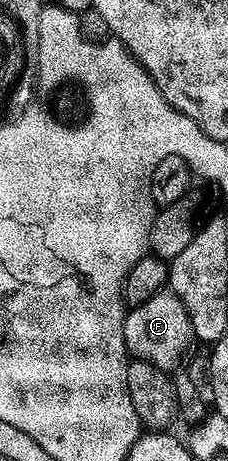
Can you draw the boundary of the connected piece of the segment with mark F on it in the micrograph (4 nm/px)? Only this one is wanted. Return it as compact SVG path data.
M170 289L158 291L149 297L149 301L145 301L145 305L130 308L123 316L123 332L127 350L135 359L144 359L168 373L175 371L184 362L193 347L189 313L185 313L185 305L181 305L179 298Z

